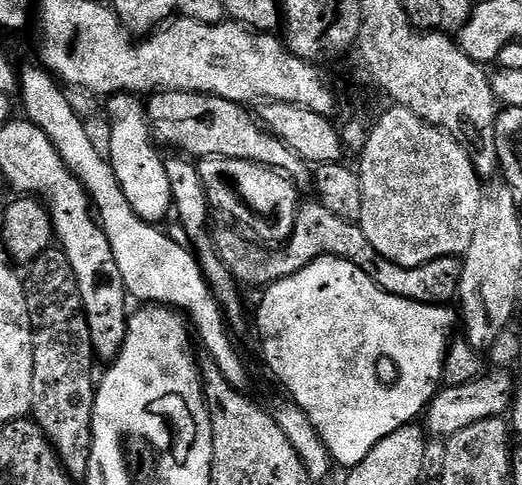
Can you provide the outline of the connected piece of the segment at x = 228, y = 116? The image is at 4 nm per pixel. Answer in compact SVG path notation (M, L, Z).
M163 91L154 94L148 100L147 110L152 138L158 144L166 143L167 146L174 147L177 150L174 152L184 153L197 161L210 159L213 155L224 159L246 159L264 167L274 168L281 174L289 176L298 188L305 189L305 187L312 188L314 186L314 172L311 170L310 164L299 158L290 147L283 145L283 141L279 141L279 137L266 131L259 122L258 116L254 112L253 115L249 112L252 110L248 106L232 103L223 97L201 95L197 91Z

